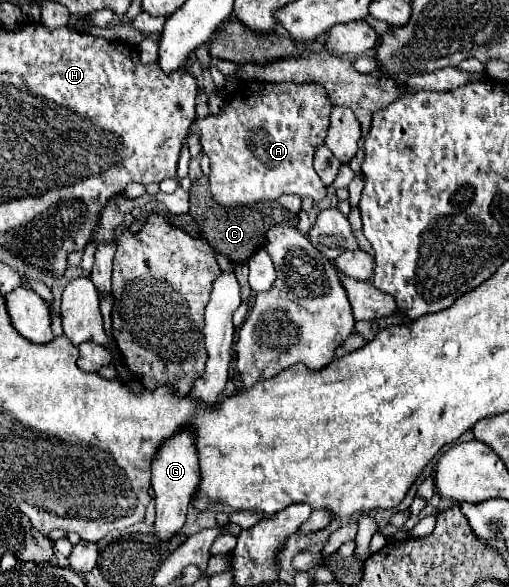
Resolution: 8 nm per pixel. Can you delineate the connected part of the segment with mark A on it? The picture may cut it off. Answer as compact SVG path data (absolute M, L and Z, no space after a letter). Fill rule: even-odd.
M316 83L296 85L260 85L258 91L236 91L220 115L208 115L198 119L194 125L200 129L200 143L204 153L210 157L210 187L218 203L226 207L236 207L240 203L258 203L274 201L284 193L294 193L302 199L310 197L316 203L326 197L326 185L320 181L318 173L312 167L312 155L316 145L324 141L328 129L328 111L332 103L324 97L324 89Z

